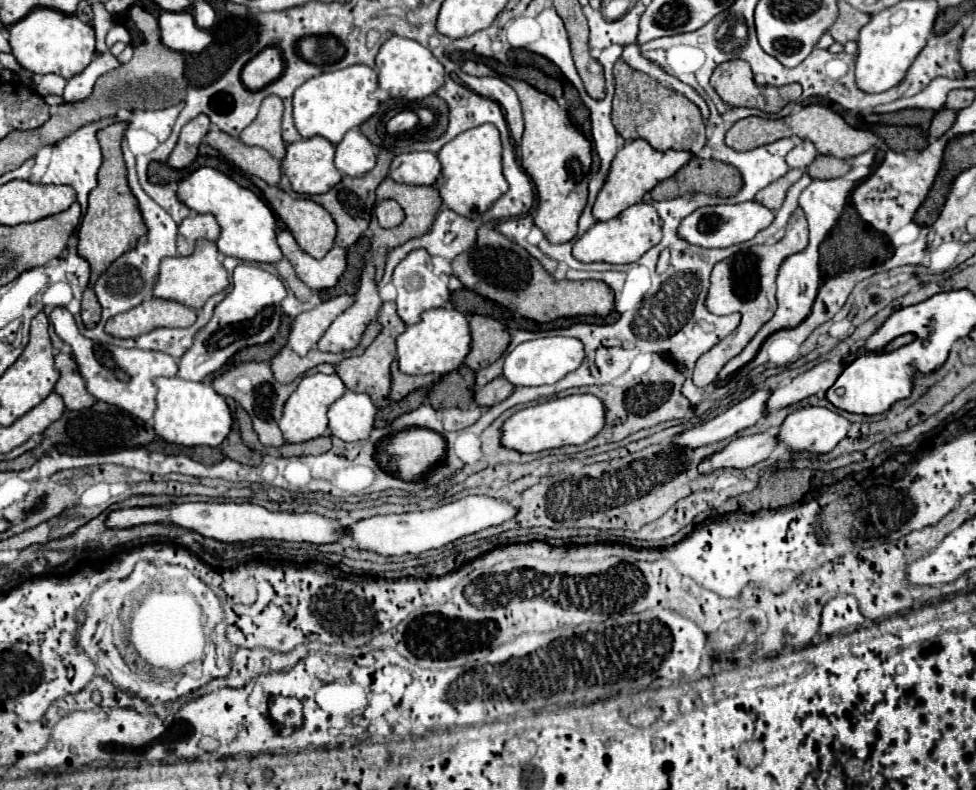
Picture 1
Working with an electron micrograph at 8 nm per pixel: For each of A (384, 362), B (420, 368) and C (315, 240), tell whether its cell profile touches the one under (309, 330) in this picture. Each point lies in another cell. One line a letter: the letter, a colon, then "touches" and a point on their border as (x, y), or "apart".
A: apart
B: apart
C: apart

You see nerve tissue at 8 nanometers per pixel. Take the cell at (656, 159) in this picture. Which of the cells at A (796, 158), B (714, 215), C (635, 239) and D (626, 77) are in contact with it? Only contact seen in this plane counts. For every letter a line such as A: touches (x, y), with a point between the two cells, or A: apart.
A: apart
B: apart
C: touches (620, 212)
D: touches (657, 149)

